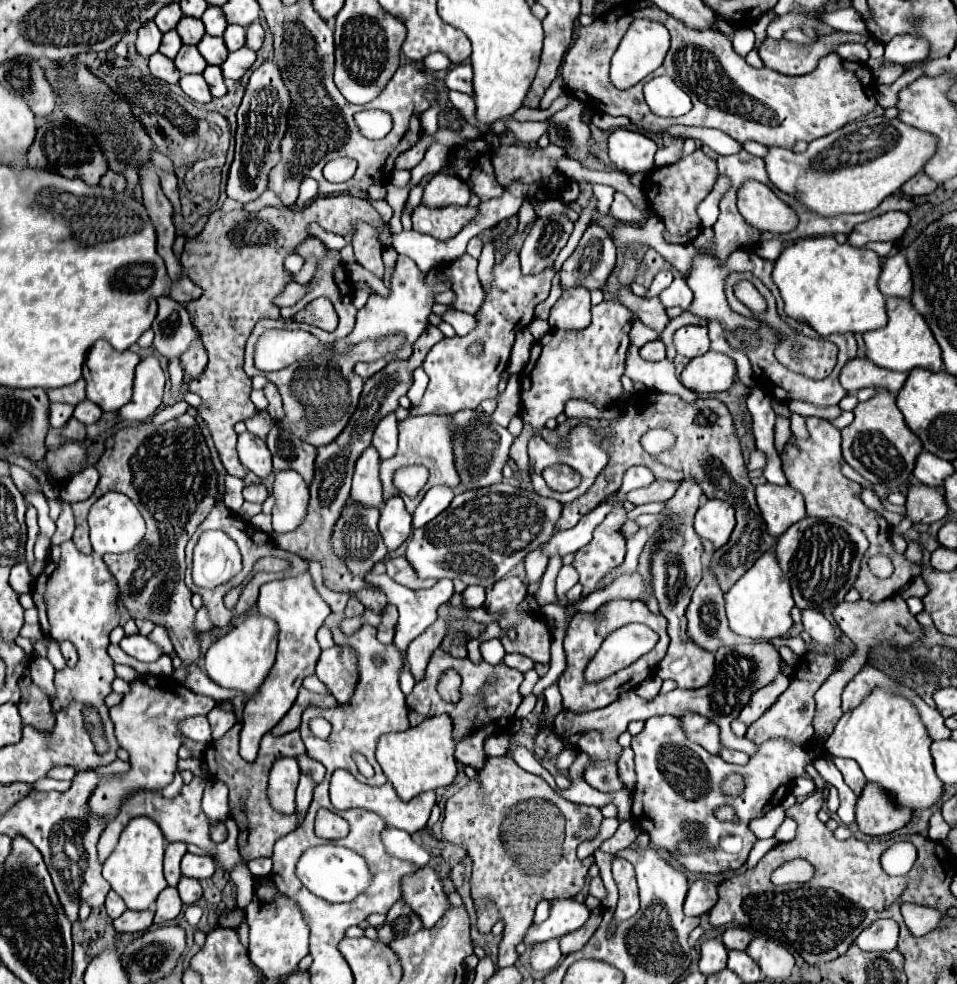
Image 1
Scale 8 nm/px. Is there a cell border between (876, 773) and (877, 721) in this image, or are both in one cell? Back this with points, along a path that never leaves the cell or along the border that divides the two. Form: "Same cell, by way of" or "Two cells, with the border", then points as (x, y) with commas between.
Same cell, by way of (874, 746)

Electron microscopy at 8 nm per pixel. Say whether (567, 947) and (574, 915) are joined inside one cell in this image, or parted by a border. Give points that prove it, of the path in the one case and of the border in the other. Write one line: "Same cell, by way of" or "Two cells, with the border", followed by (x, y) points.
Two cells, with the border (559, 940), (561, 937), (574, 933), (577, 929), (584, 927), (587, 919), (590, 917), (590, 910)

